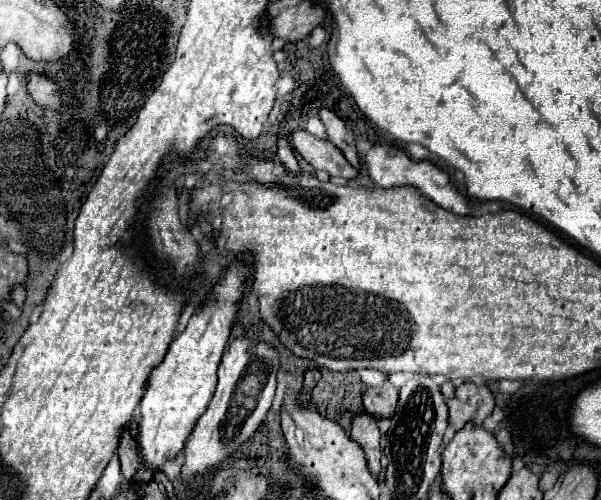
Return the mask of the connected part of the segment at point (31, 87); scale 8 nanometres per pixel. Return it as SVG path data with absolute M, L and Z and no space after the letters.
M31 74L29 76L29 84L27 90L31 92L31 96L37 100L37 104L41 106L49 106L53 110L61 110L61 100L59 100L59 88L53 80L45 78L43 74Z

